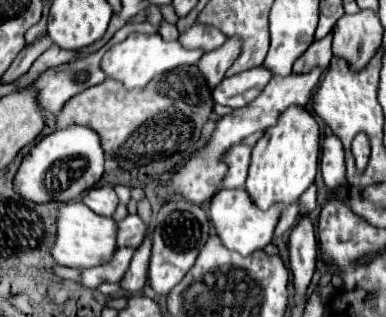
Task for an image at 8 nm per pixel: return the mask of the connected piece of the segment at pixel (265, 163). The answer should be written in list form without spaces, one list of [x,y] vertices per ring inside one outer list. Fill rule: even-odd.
[[[290,106],[288,110],[284,110],[278,116],[278,124],[266,128],[264,136],[254,144],[252,160],[250,160],[250,168],[248,168],[248,180],[246,180],[246,190],[248,190],[250,198],[262,210],[270,208],[270,204],[276,204],[276,202],[290,206],[314,182],[314,176],[318,172],[318,156],[320,156],[320,126],[318,126],[314,114],[310,110],[306,110],[304,106]]]

